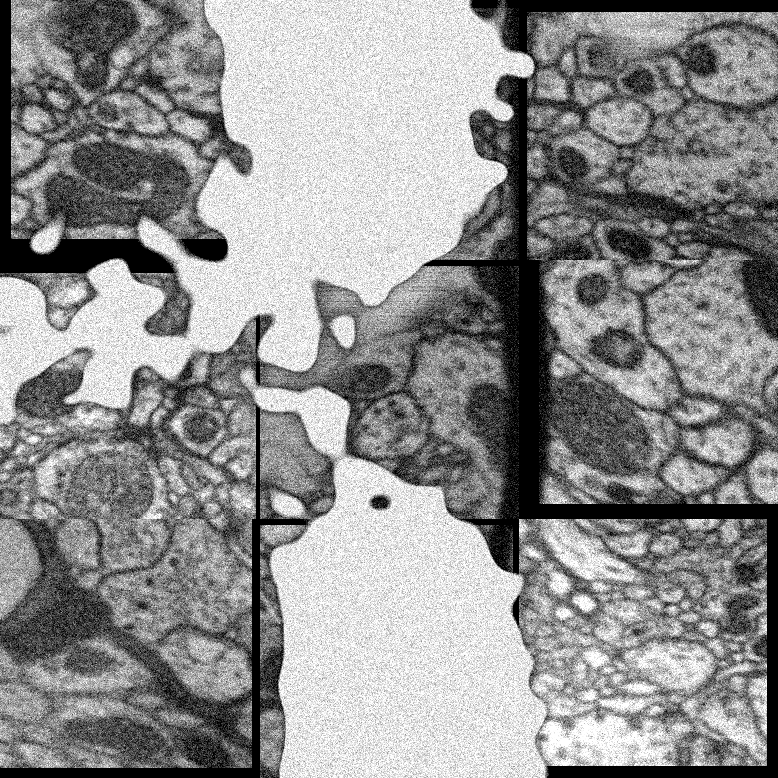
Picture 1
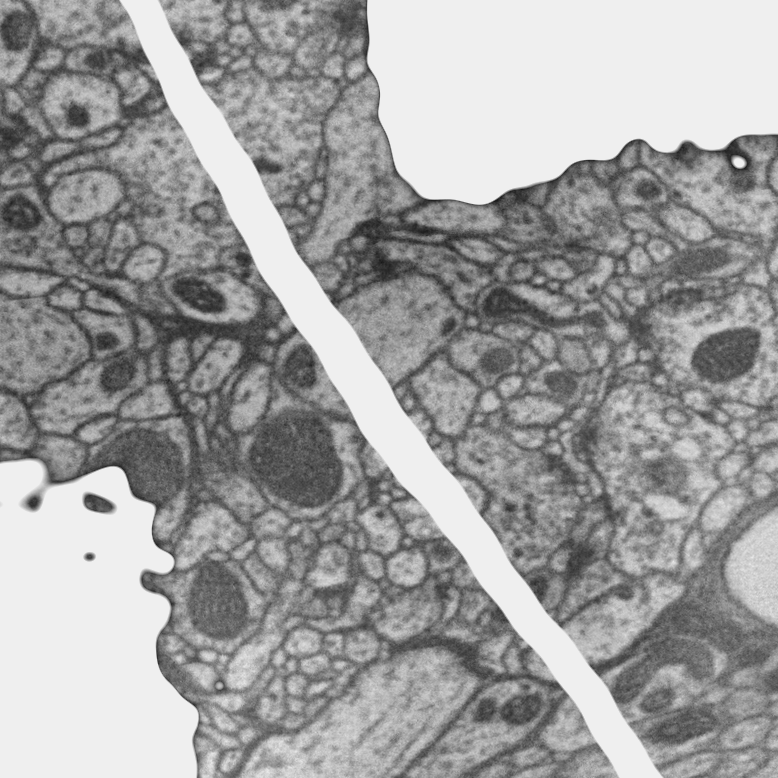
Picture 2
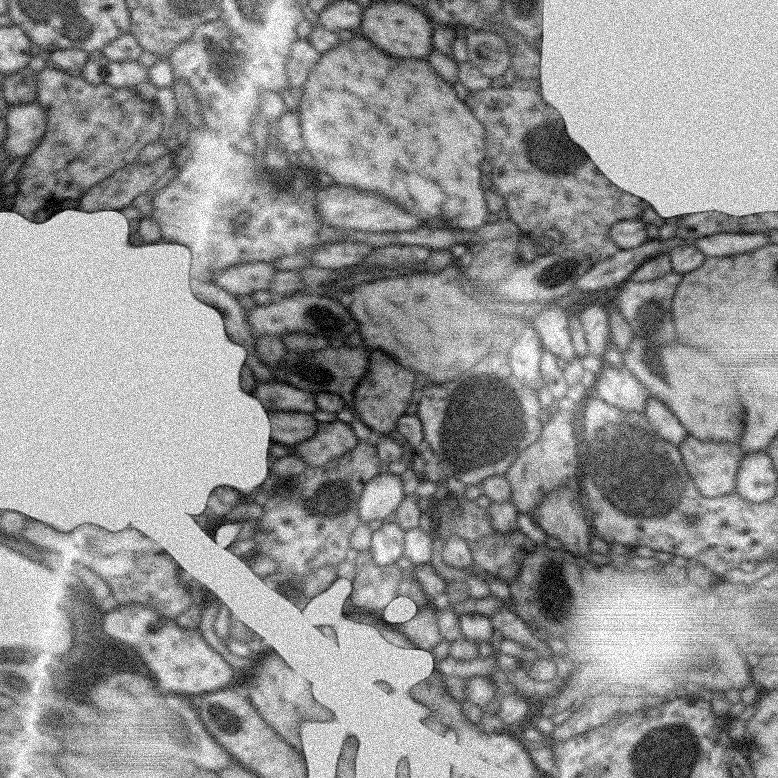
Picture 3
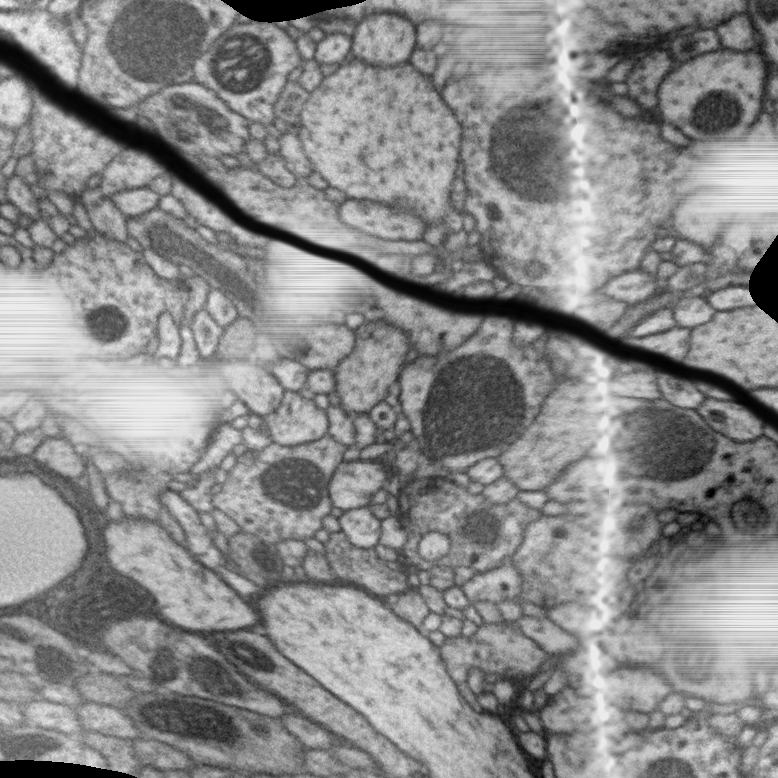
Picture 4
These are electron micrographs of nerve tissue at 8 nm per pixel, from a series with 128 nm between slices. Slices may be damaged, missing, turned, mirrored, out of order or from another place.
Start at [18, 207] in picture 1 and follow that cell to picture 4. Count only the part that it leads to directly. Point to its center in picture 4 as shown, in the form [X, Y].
[11, 103]

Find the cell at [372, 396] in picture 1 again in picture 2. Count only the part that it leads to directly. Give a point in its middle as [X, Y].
[487, 358]

